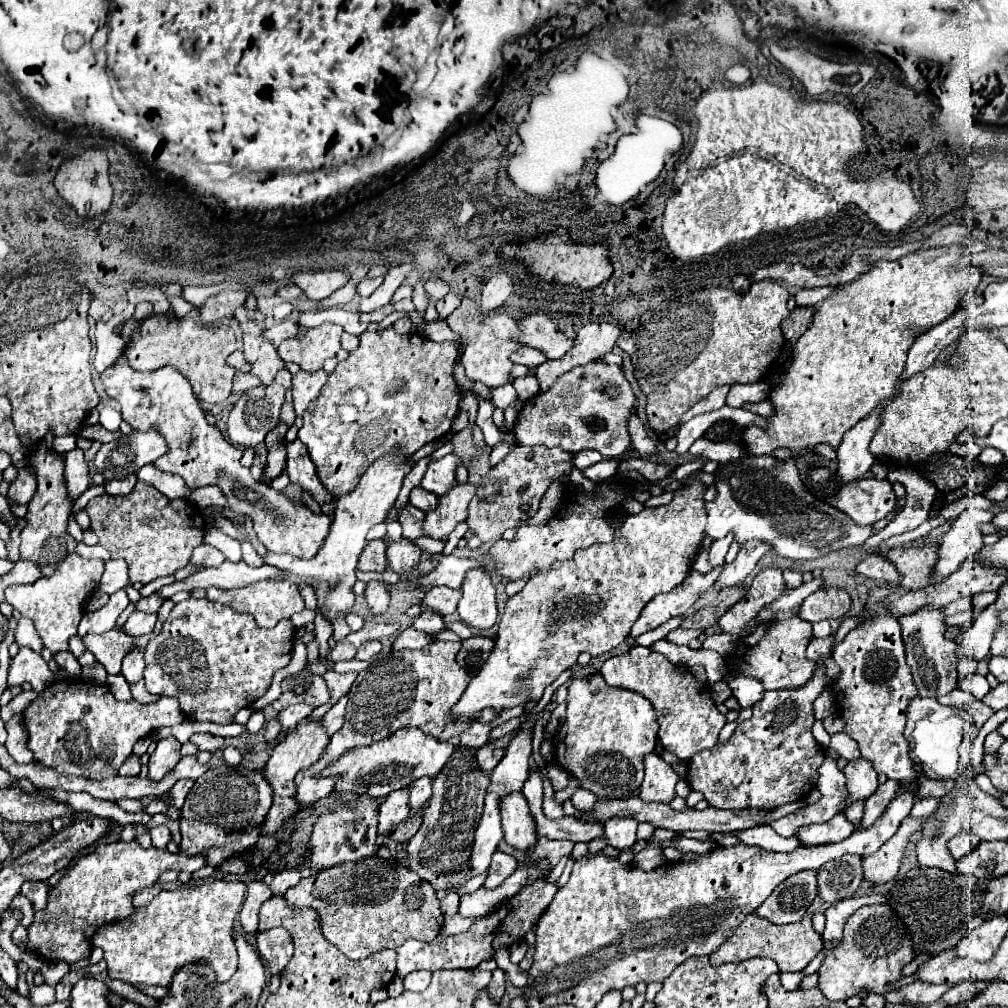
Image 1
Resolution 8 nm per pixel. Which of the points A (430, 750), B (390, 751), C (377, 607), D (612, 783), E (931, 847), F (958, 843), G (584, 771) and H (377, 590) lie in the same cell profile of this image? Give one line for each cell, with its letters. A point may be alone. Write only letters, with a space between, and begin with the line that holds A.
A B
C H
D G
E
F

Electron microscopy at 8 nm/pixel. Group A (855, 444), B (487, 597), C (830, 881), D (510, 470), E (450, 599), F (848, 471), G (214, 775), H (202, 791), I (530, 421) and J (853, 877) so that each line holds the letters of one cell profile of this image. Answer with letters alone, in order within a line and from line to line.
A F
B
C J
D
E
G H
I

